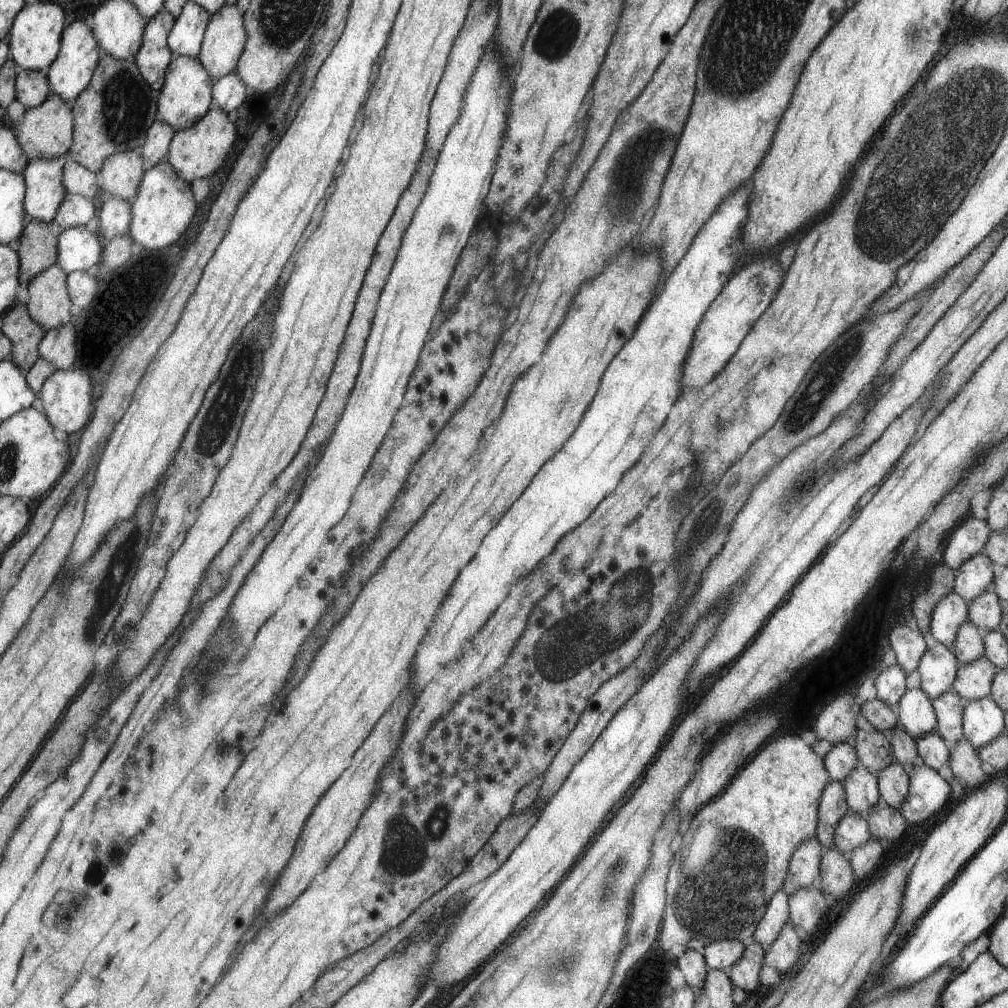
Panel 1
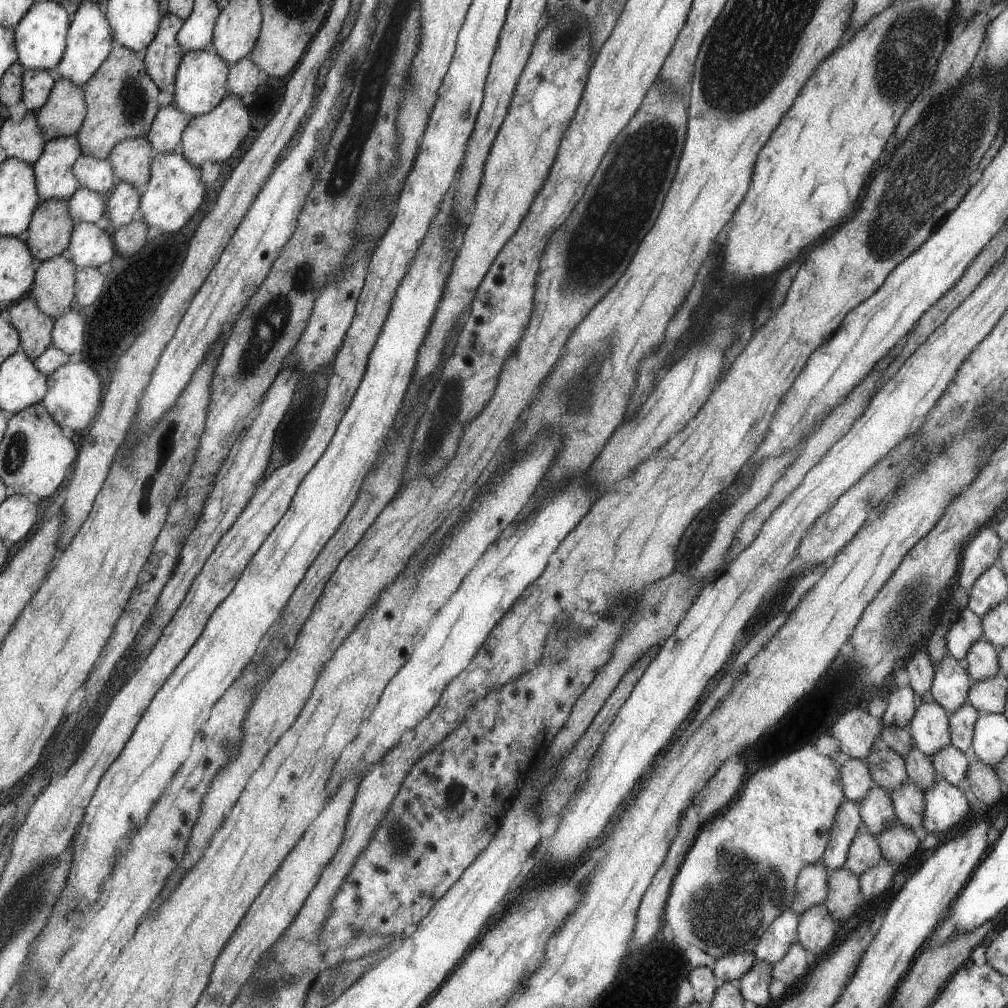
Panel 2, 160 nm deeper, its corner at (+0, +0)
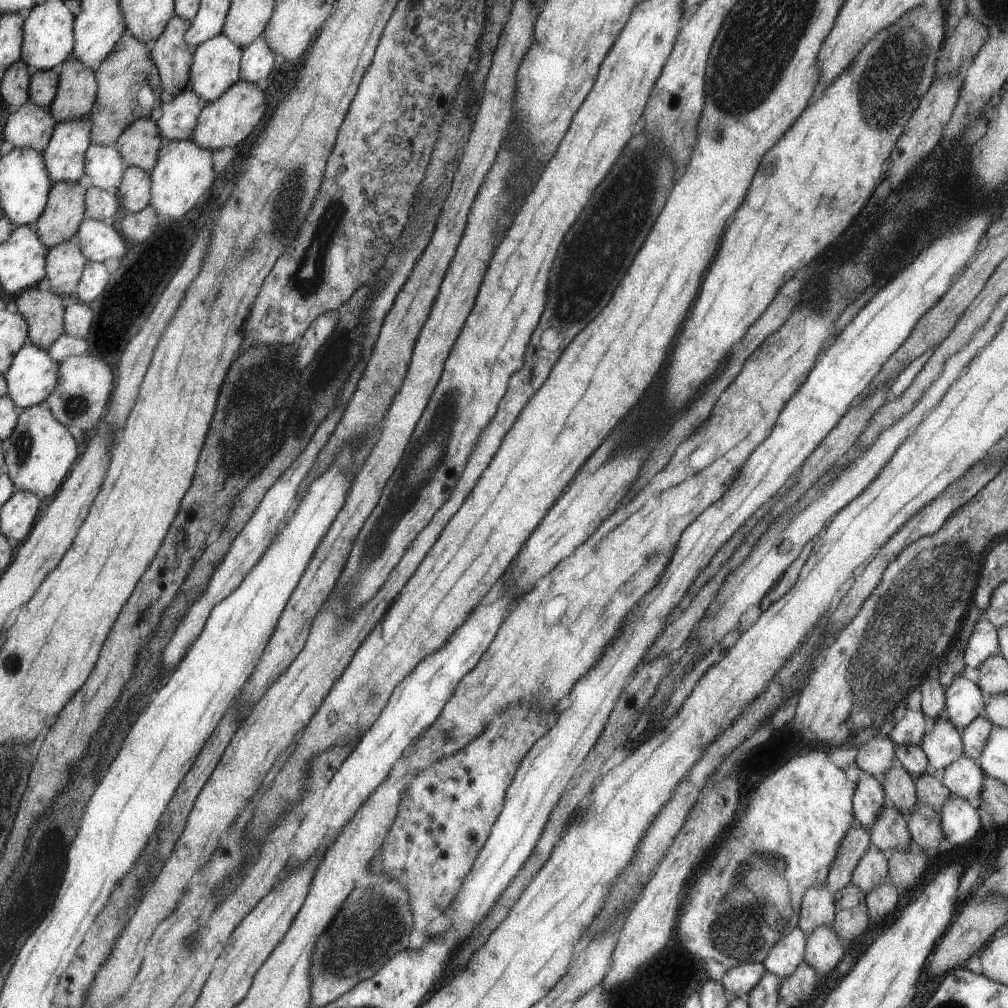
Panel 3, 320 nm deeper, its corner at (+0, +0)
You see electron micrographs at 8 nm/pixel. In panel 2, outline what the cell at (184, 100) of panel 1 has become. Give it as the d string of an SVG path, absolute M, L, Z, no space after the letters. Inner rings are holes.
M212 45L204 50L185 51L177 72L177 84L172 103L190 118L213 111L229 94L227 78L230 75L230 68L231 65L218 54Z

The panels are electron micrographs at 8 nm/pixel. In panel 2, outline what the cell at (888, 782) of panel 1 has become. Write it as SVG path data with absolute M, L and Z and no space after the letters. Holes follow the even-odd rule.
M909 780L896 791L890 792L897 819L908 828L922 828L925 794Z

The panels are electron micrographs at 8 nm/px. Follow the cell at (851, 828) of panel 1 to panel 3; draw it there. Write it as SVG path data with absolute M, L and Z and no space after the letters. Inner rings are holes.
M870 848L854 869L851 882L865 894L888 882L887 854Z

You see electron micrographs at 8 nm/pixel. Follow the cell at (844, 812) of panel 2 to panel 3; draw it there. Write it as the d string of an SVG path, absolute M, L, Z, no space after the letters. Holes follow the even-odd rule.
M858 822L846 833L827 876L825 887L832 896L850 884L856 865L869 850L870 841L869 830Z

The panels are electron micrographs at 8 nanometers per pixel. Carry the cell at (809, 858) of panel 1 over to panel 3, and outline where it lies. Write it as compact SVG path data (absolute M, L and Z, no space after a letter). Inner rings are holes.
M826 887L809 889L801 902L799 927L808 936L818 927L831 928L834 919L835 904L831 892L828 892Z

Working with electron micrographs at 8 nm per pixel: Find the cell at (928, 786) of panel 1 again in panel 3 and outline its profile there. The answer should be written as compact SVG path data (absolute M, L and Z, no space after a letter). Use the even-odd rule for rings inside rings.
M951 795L940 810L940 828L944 832L946 846L960 846L982 830L981 816L974 803Z

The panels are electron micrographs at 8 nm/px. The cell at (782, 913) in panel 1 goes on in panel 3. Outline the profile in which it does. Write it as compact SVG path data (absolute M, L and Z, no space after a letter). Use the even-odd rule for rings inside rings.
M798 926L769 950L762 964L768 973L786 980L804 961L806 945L807 934Z

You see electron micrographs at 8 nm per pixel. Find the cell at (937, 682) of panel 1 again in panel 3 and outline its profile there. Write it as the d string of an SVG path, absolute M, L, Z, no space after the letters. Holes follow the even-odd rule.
M962 675L945 690L945 702L948 721L960 732L982 715L986 704L977 684Z

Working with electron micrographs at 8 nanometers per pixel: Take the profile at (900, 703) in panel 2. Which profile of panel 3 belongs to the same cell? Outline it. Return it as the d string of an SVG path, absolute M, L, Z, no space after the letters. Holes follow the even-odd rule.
M910 708L901 709L896 716L896 724L889 734L890 740L895 746L919 746L926 734L926 714L921 710L910 710Z

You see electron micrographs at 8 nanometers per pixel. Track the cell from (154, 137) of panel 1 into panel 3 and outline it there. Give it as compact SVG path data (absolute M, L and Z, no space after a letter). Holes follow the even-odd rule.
M189 88L169 104L162 104L162 116L156 122L160 136L165 141L191 139L205 105L206 102Z

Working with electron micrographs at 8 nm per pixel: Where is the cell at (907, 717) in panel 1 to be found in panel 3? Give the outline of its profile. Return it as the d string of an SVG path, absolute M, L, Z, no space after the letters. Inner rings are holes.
M935 719L934 729L930 734L924 734L919 746L926 754L930 770L936 772L965 755L961 732L949 721L939 719Z

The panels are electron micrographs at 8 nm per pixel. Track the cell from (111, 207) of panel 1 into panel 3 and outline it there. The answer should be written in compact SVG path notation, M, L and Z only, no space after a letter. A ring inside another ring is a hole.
M128 167L124 172L123 178L118 186L116 194L120 206L124 206L125 213L136 214L150 205L150 192L152 182L149 172L136 168Z

